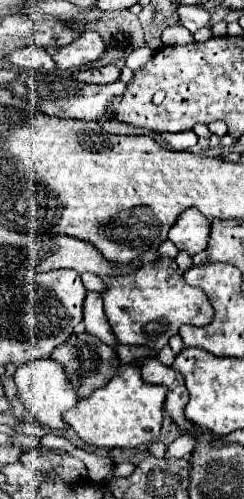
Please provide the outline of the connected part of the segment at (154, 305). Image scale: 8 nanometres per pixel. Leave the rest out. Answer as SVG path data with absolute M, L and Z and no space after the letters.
M161 257L159 261L143 265L131 275L105 277L103 281L107 285L107 291L103 295L105 317L117 337L117 343L149 347L149 357L157 357L159 351L169 343L169 339L179 333L181 325L189 323L205 327L213 321L213 307L207 293L203 289L187 285L183 271L169 257Z

